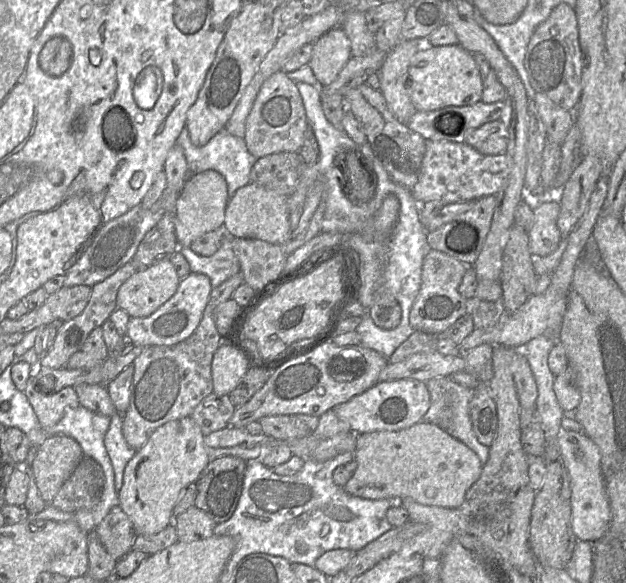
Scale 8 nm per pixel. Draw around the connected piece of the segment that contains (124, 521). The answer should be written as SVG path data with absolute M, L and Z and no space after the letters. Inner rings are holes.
M119 504L111 508L97 525L95 532L103 547L116 561L132 550L134 538L137 536L132 522Z

